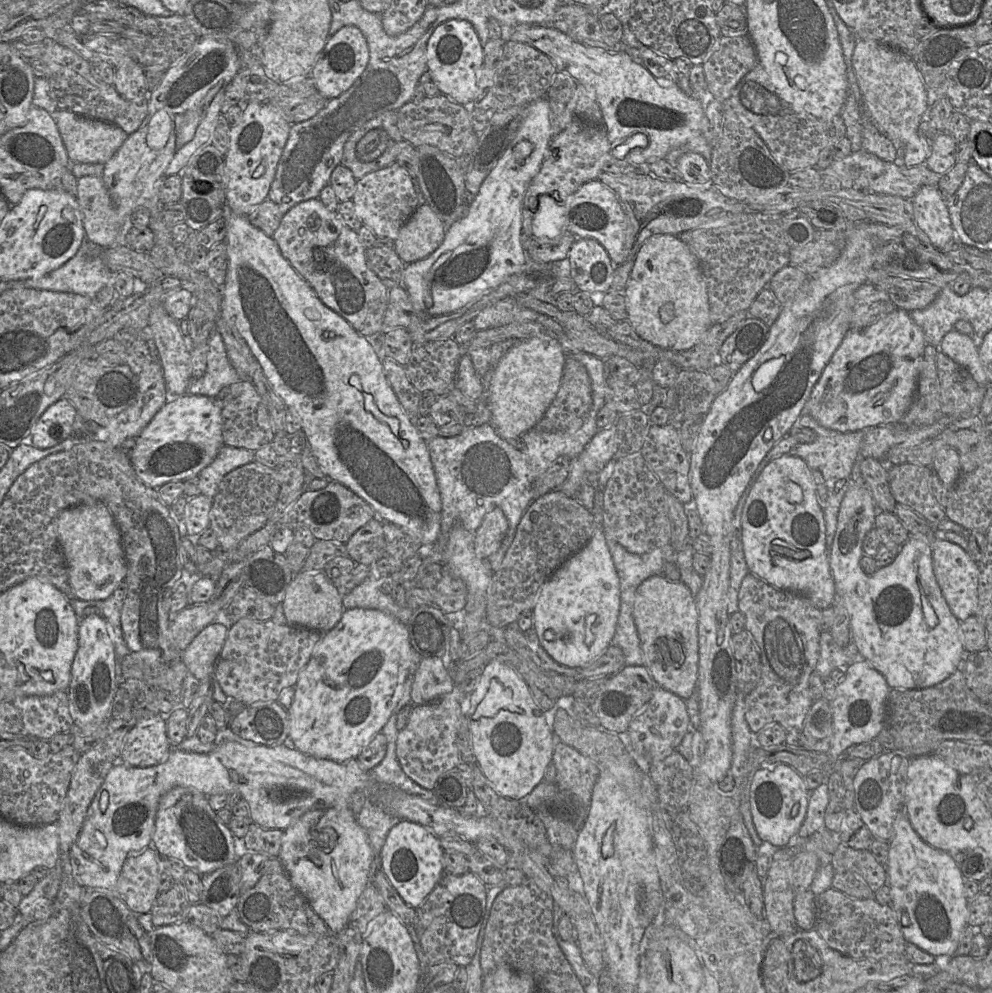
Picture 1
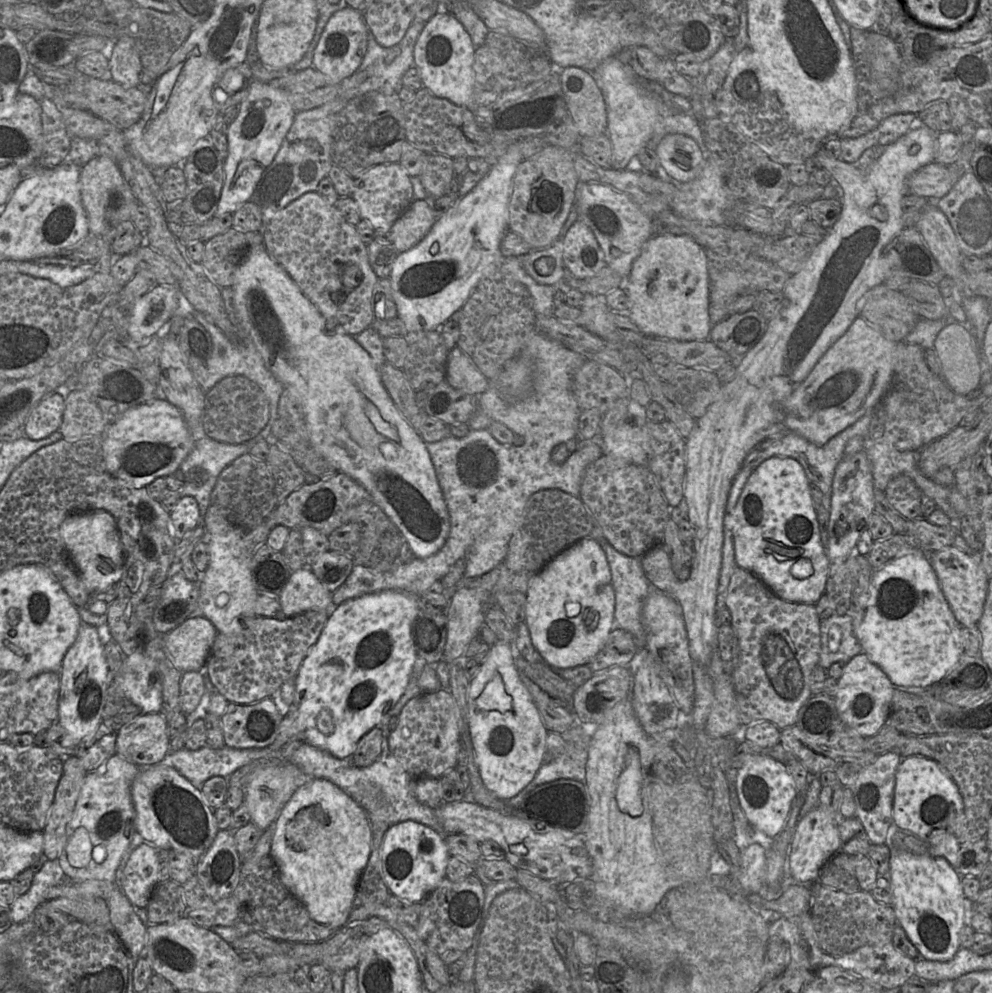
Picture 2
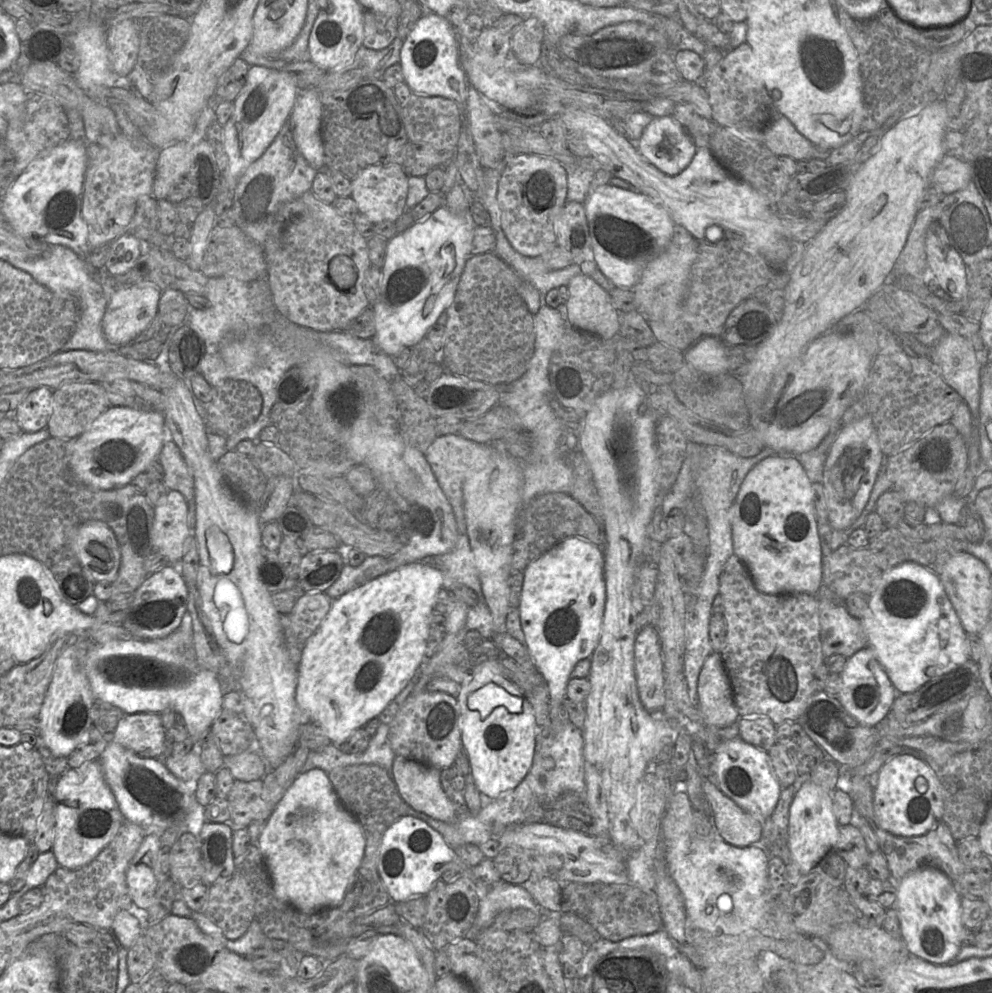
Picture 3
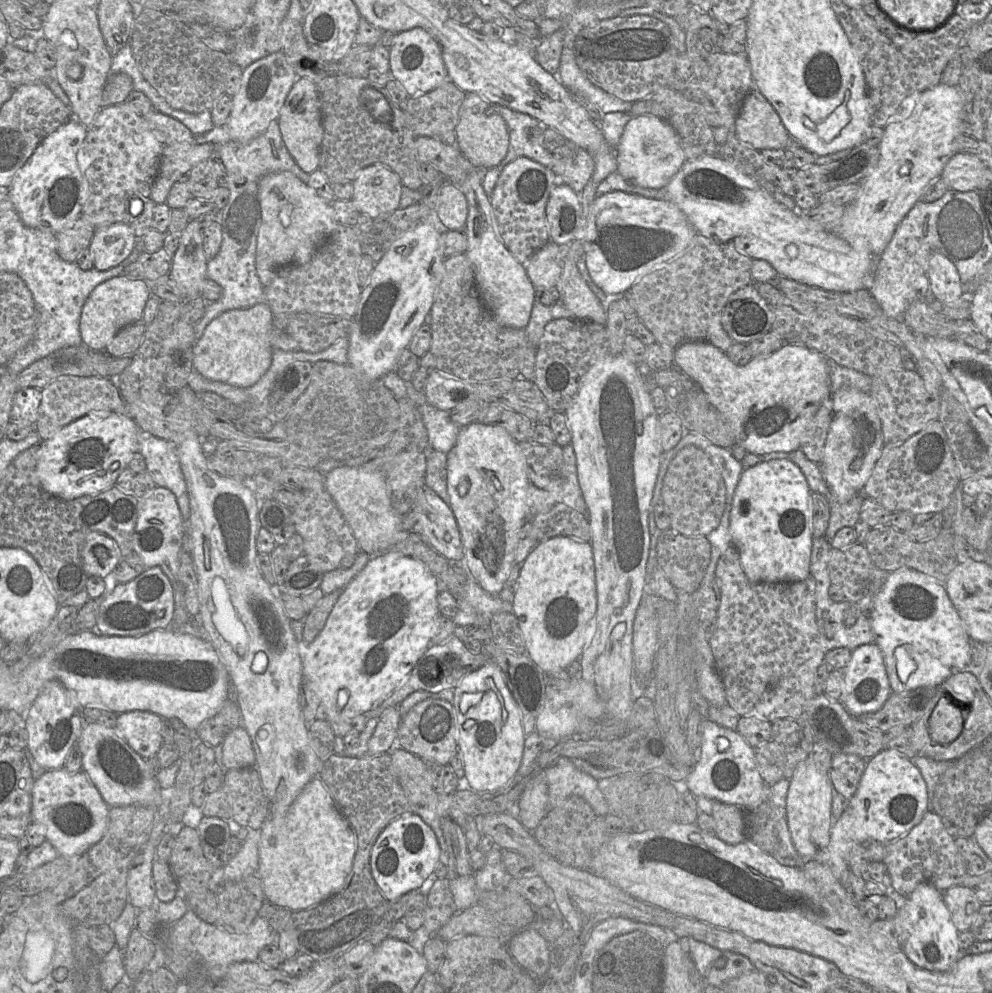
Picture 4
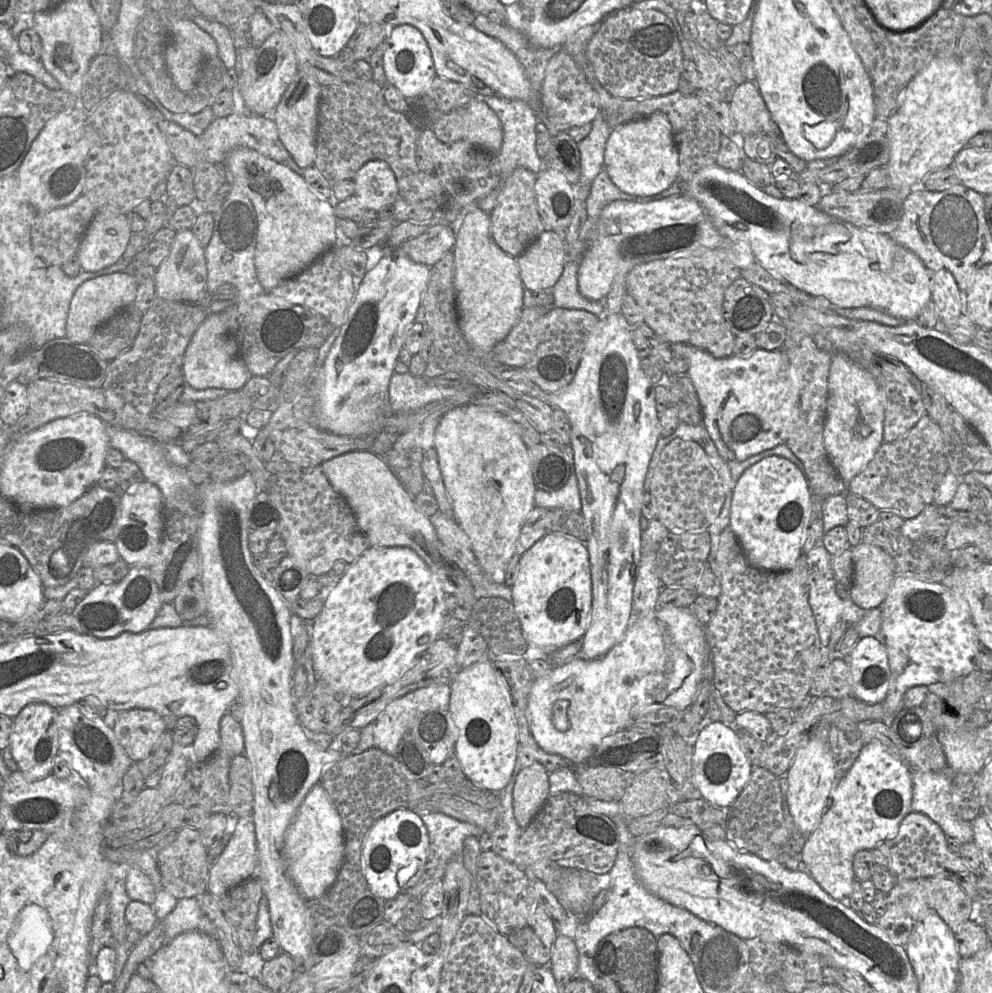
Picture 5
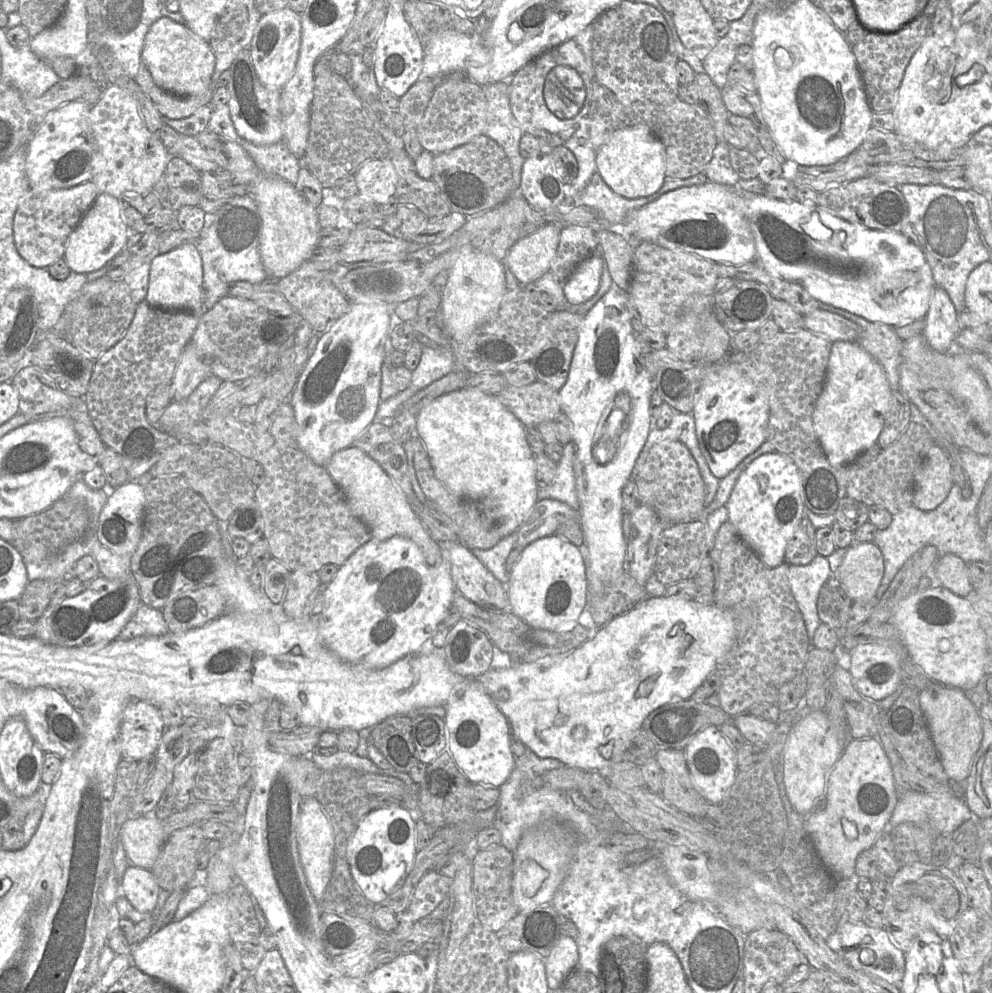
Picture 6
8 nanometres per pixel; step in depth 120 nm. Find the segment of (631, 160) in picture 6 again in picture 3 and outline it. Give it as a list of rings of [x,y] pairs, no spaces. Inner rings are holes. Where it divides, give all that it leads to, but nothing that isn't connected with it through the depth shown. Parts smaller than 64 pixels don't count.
[[[671,116],[654,117],[636,147],[650,163],[669,176],[681,173],[697,152],[691,136]]]

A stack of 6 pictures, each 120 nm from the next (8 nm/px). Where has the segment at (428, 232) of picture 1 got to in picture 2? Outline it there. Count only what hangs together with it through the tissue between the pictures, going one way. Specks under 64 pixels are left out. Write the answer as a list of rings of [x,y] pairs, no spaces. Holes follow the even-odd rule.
[[[414,200],[391,228],[392,245],[397,252],[415,247],[428,234],[437,217],[432,200]]]

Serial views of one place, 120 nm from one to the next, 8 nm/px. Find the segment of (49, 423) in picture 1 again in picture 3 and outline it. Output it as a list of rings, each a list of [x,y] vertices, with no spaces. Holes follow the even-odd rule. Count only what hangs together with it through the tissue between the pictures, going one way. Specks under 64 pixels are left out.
[[[38,387],[30,390],[16,409],[15,419],[23,432],[37,432],[47,428],[53,404],[53,390]]]

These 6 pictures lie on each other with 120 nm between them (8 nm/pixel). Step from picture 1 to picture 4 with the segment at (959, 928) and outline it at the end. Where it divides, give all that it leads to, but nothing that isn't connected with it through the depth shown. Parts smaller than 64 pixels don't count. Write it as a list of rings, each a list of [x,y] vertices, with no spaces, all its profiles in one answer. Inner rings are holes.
[[[921,883],[909,895],[900,898],[903,952],[916,966],[935,972],[950,970],[961,957],[959,931],[953,924],[943,894],[929,883]]]

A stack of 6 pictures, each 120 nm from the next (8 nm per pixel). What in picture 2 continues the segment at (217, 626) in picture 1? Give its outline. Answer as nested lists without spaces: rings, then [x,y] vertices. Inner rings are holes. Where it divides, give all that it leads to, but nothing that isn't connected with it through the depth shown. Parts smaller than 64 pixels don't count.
[[[188,617],[180,626],[163,635],[164,650],[181,672],[205,669],[213,642],[218,635],[215,626],[204,617]]]

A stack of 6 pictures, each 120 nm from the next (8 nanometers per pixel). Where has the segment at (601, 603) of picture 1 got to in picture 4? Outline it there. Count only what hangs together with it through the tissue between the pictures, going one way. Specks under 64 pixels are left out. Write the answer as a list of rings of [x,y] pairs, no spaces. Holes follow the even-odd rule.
[[[562,536],[538,542],[521,565],[512,611],[518,620],[528,655],[544,673],[564,670],[572,661],[580,658],[593,637],[597,611],[591,544]]]

